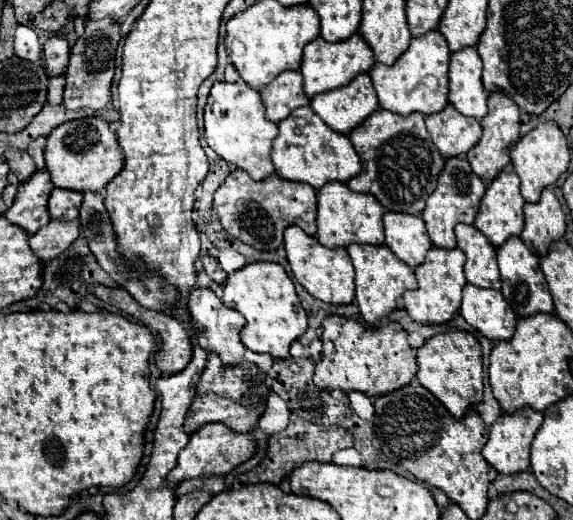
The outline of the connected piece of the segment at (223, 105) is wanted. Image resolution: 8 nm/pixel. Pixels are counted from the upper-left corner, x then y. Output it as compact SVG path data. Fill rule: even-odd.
M219 81L211 87L205 117L203 117L205 141L207 145L227 163L233 163L237 169L243 169L251 179L261 181L273 175L271 163L271 143L277 135L277 125L267 121L263 115L263 103L259 103L259 93L245 87L243 81L225 83Z

